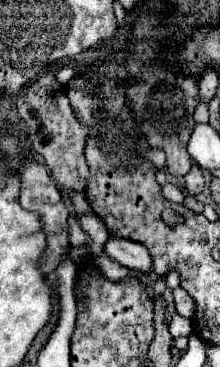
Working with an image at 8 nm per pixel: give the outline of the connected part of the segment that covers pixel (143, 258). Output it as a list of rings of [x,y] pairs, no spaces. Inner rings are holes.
[[[110,237],[108,243],[104,245],[104,253],[122,263],[128,269],[142,271],[142,273],[152,273],[152,259],[148,249],[142,243]]]

